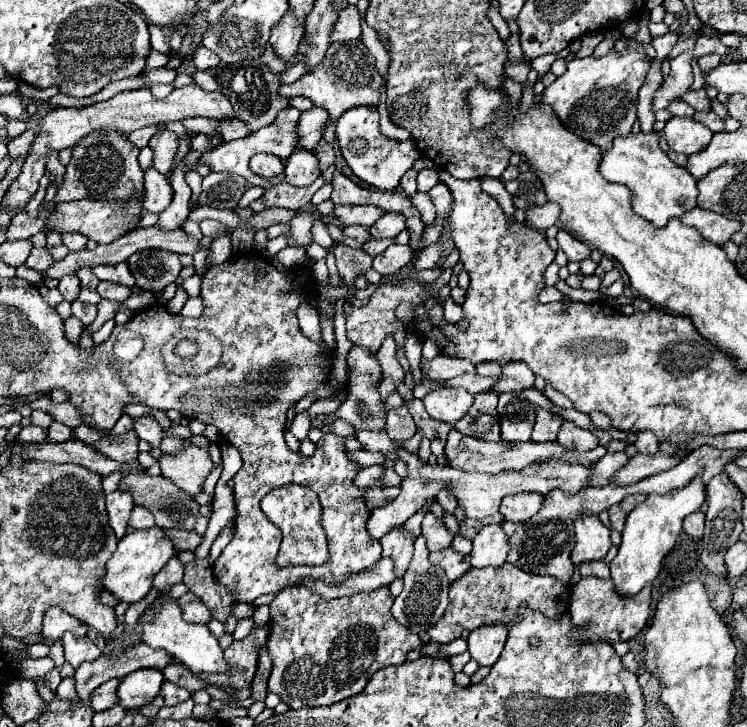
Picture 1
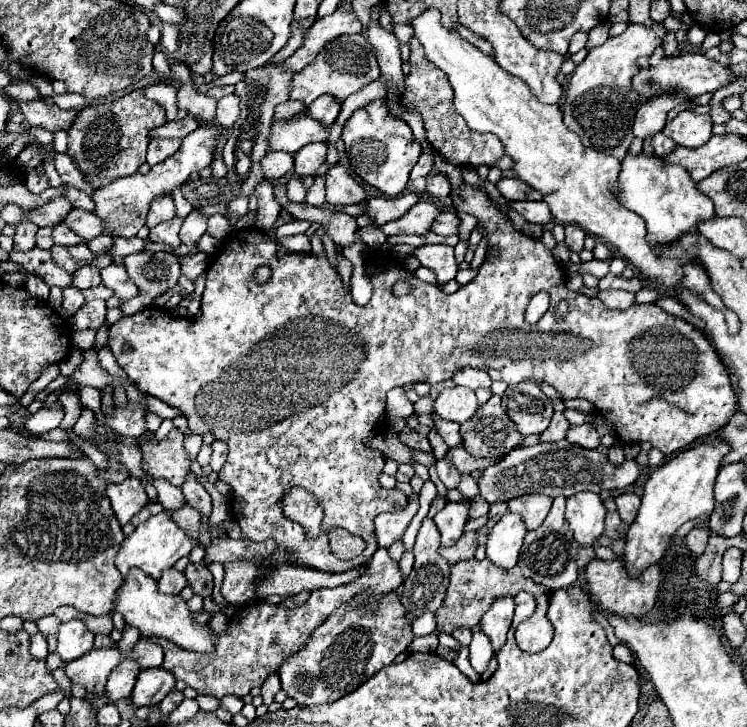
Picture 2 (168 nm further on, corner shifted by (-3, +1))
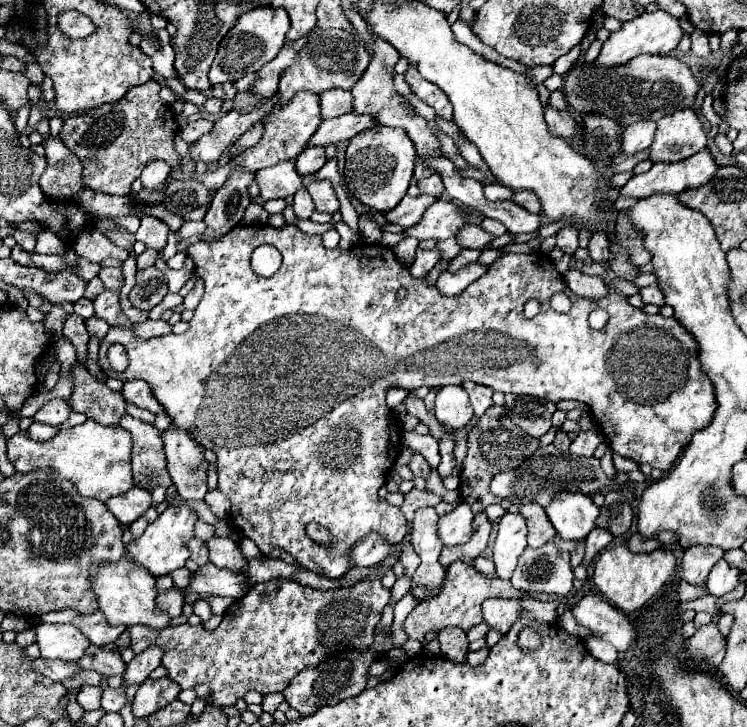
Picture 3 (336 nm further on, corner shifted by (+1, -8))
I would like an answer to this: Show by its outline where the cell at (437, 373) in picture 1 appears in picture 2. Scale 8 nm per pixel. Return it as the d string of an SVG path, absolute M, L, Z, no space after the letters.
M472 366L458 368L458 370L454 372L454 382L460 384L460 386L468 386L468 388L472 388L472 390L476 390L476 388L480 388L480 386L490 388L490 384L492 384L490 376L488 376L484 370L472 368Z

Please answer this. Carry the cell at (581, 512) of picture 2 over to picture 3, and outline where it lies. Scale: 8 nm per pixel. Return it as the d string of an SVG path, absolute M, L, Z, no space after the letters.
M578 491L556 493L544 511L558 535L572 541L586 539L586 535L596 527L594 521L600 515L600 509L594 505L594 501Z

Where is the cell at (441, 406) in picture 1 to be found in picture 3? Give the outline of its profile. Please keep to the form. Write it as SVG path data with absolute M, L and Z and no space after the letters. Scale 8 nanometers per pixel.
M460 385L440 387L436 393L436 419L456 431L462 429L474 417L472 405L468 401L468 393Z

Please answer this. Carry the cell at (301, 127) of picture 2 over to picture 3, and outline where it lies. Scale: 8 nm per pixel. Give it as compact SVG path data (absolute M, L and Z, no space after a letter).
M346 113L334 119L326 119L320 129L316 131L316 135L312 137L310 145L322 145L326 147L328 143L340 143L346 139L352 139L354 135L358 135L364 129L370 129L378 125L376 119L372 115L356 115L356 113Z

